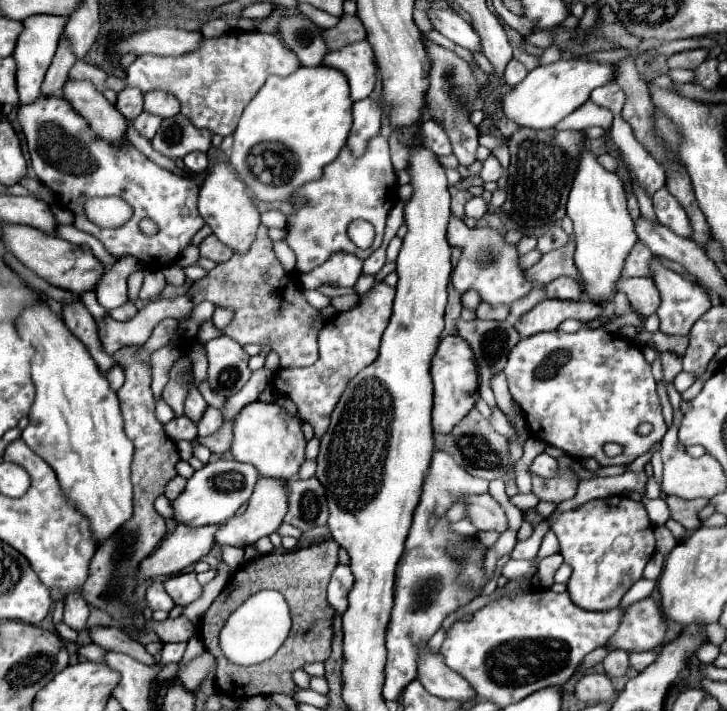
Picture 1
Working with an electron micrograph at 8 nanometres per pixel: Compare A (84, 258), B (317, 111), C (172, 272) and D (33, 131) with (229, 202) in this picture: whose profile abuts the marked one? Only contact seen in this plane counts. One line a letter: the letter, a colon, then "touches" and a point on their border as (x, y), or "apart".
A: apart
B: touches (240, 179)
C: apart
D: touches (197, 206)

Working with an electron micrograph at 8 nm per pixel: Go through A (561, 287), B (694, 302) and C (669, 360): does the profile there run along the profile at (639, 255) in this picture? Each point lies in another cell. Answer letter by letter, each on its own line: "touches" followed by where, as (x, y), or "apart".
A: apart
B: touches (649, 266)
C: apart

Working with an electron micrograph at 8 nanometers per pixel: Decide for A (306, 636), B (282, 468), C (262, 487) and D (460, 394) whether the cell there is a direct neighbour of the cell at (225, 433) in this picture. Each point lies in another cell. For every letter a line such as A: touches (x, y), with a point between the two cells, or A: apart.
A: apart
B: touches (232, 434)
C: apart
D: apart

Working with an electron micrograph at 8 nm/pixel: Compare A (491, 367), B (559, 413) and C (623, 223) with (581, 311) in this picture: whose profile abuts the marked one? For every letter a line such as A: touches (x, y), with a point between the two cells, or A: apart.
A: touches (516, 329)
B: touches (532, 334)
C: touches (591, 300)

